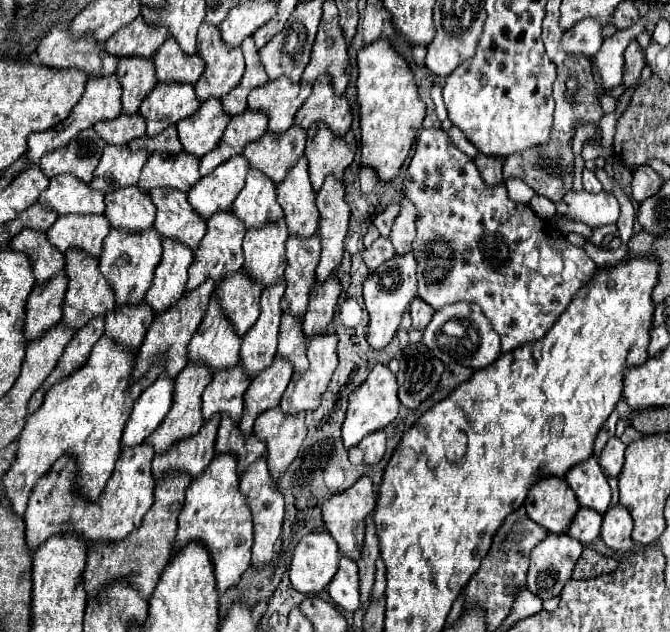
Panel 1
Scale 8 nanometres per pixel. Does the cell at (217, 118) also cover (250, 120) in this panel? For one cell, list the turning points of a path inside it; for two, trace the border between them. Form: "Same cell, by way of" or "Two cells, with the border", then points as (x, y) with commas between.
Two cells, with the border (200, 158), (204, 158), (214, 148), (217, 148), (217, 145), (221, 144), (221, 139), (225, 134), (230, 118)

